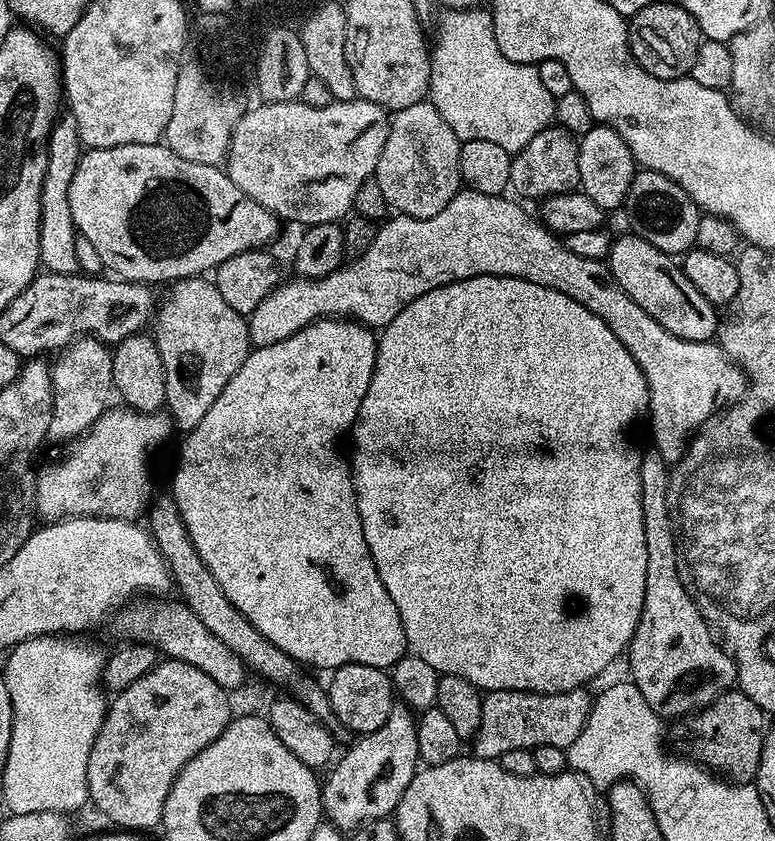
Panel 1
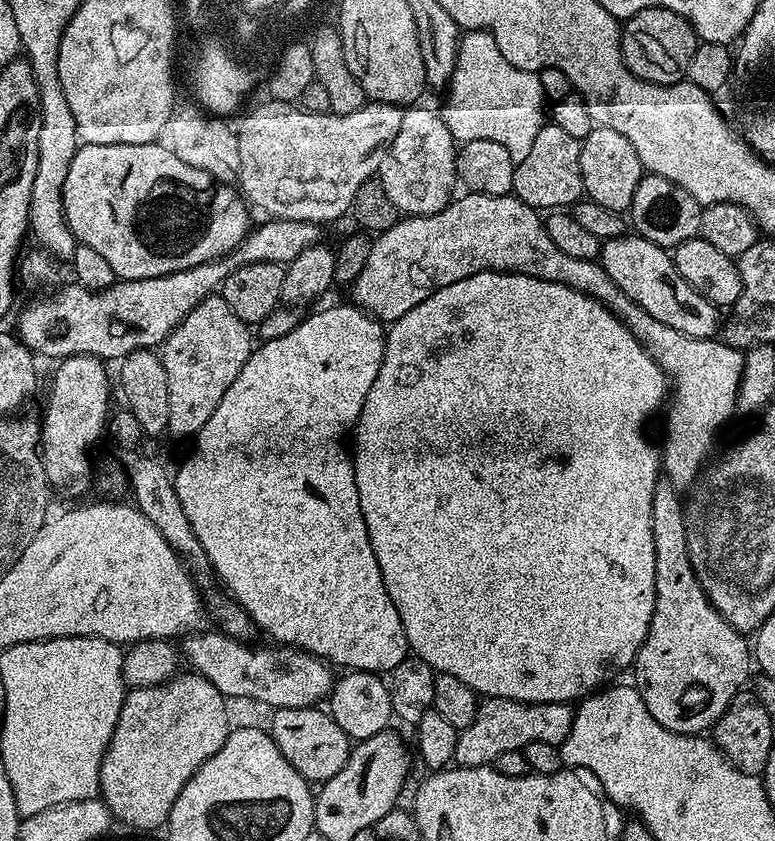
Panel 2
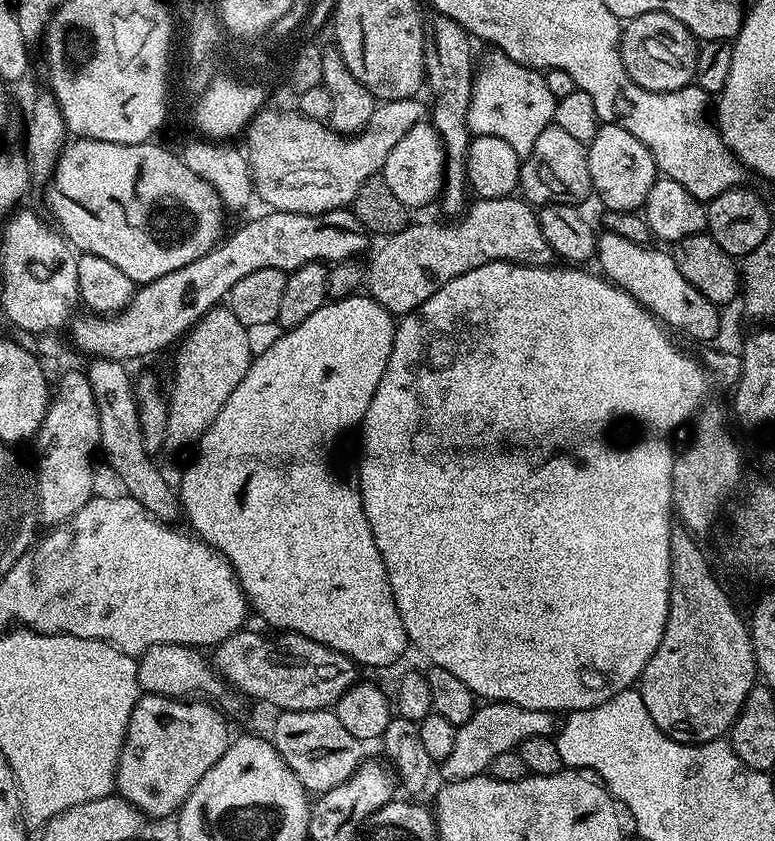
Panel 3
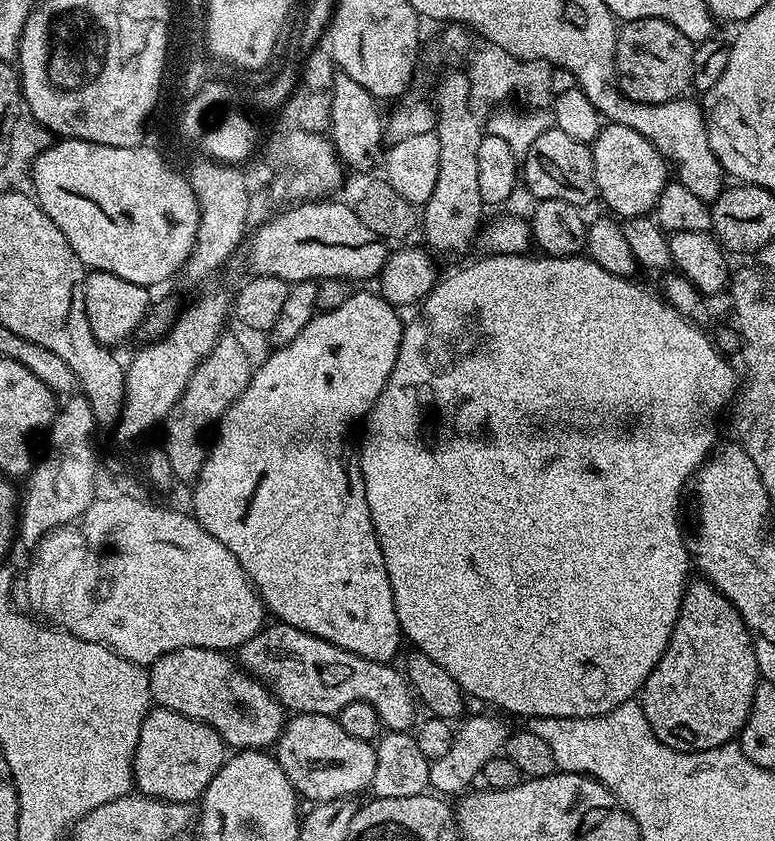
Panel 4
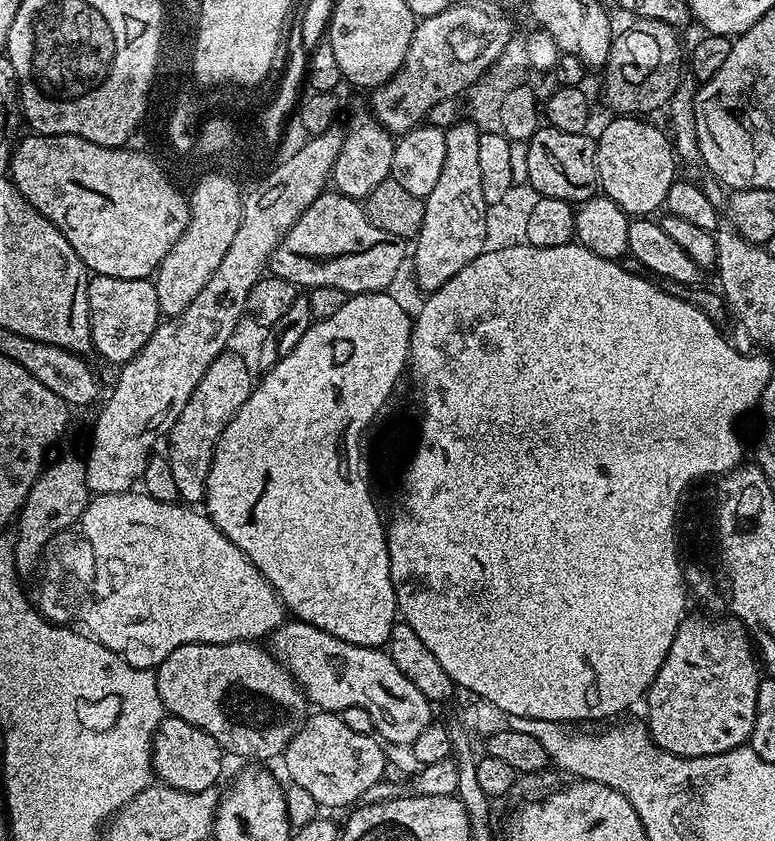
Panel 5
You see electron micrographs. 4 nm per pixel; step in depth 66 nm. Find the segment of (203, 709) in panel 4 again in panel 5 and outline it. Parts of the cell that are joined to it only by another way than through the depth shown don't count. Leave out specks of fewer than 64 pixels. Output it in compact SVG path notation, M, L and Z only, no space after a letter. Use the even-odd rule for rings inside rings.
M243 640L225 644L178 646L174 654L160 663L155 673L165 713L182 718L182 722L190 722L190 726L198 726L198 730L206 730L206 734L210 734L210 738L214 738L214 742L218 742L220 749L229 757L241 756L248 760L244 762L268 762L264 760L283 757L286 746L310 715L308 698L297 686L296 679L260 642Z

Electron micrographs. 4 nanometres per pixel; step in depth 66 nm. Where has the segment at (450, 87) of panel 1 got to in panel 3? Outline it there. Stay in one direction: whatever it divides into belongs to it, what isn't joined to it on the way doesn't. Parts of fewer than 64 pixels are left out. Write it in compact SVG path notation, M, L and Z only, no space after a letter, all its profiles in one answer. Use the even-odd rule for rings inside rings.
M493 51L493 56L484 65L477 67L472 81L472 97L469 98L468 129L472 136L493 136L502 138L513 148L514 154L521 158L528 156L530 150L534 150L534 142L542 130L546 130L549 124L556 118L556 99L546 87L543 75L539 71L525 68L523 64L515 64L509 56L503 52Z

